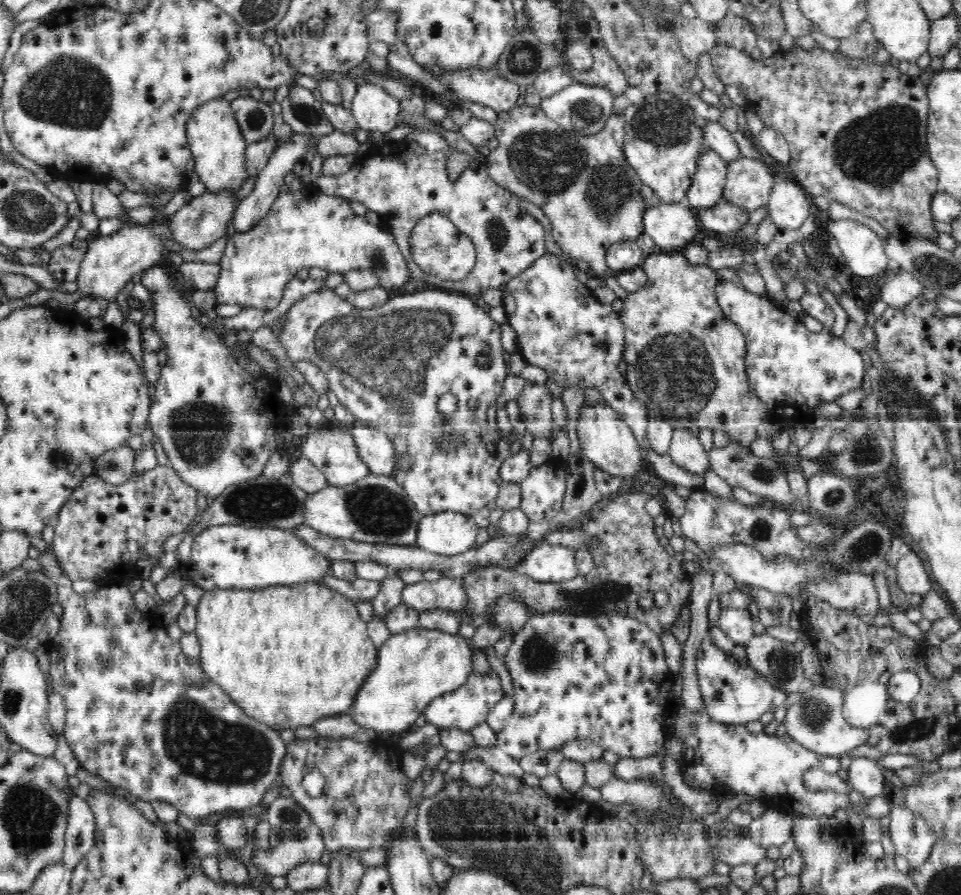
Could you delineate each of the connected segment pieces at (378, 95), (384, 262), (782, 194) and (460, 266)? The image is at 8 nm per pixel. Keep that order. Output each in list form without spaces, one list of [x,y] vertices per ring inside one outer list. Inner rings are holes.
[[[372,83],[359,86],[352,99],[351,113],[359,127],[366,131],[390,132],[396,128],[400,112],[400,101]]]
[[[311,187],[294,195],[285,194],[284,190],[281,190],[268,214],[259,222],[258,225],[255,226],[254,229],[250,228],[248,232],[235,232],[229,238],[222,260],[219,262],[221,268],[220,276],[218,276],[218,282],[216,282],[216,286],[214,286],[214,294],[216,295],[217,305],[240,304],[240,306],[243,306],[244,309],[256,307],[260,310],[272,310],[272,308],[276,308],[277,304],[280,304],[280,300],[282,300],[282,296],[284,296],[284,288],[286,288],[287,281],[290,278],[294,278],[298,270],[310,270],[310,268],[321,268],[322,270],[327,270],[328,273],[336,274],[346,274],[351,270],[371,270],[372,272],[375,272],[375,275],[379,280],[379,285],[384,290],[393,292],[398,290],[398,288],[402,288],[402,286],[410,280],[410,269],[401,254],[393,233],[385,230],[384,225],[370,224],[370,222],[366,221],[364,217],[356,215],[354,211],[352,211],[350,203],[350,200],[324,194]]]
[[[794,180],[775,183],[767,205],[769,217],[781,230],[800,228],[814,210],[810,196]]]
[[[432,213],[421,218],[412,229],[409,243],[414,262],[424,272],[443,278],[445,281],[457,281],[464,278],[474,268],[477,260],[474,243],[442,213]]]

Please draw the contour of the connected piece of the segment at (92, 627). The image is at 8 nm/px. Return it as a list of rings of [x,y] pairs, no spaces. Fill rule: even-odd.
[[[50,549],[42,553],[38,559],[45,575],[50,578],[51,582],[56,583],[59,603],[63,606],[63,613],[59,618],[59,631],[52,641],[45,644],[50,658],[50,676],[48,678],[51,678],[53,692],[64,698],[64,704],[66,705],[64,738],[66,738],[66,742],[78,760],[79,767],[86,769],[90,774],[110,781],[114,786],[130,791],[130,794],[140,797],[142,800],[169,802],[180,813],[186,814],[193,820],[208,816],[213,812],[230,809],[236,813],[261,804],[264,794],[272,788],[272,782],[278,778],[280,764],[282,764],[284,756],[287,754],[286,743],[282,740],[280,734],[261,721],[246,716],[244,711],[240,710],[236,703],[231,701],[228,694],[215,682],[212,682],[210,677],[206,676],[199,663],[190,662],[183,653],[181,644],[172,640],[166,633],[158,609],[142,613],[136,608],[129,585],[104,586],[96,589],[93,593],[80,595],[72,589],[73,582],[63,573],[57,557],[52,555]]]

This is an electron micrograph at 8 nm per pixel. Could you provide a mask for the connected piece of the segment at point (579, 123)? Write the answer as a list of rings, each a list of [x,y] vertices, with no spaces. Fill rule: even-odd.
[[[574,80],[570,86],[556,92],[554,96],[542,99],[540,108],[547,118],[554,120],[564,130],[581,132],[583,135],[596,134],[606,126],[607,121],[613,115],[615,98],[616,96],[603,86],[588,86]]]

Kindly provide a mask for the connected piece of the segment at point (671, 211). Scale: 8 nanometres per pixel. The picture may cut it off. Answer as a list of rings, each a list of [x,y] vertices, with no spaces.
[[[685,201],[647,208],[642,218],[644,232],[666,253],[683,252],[698,234],[696,211]]]

